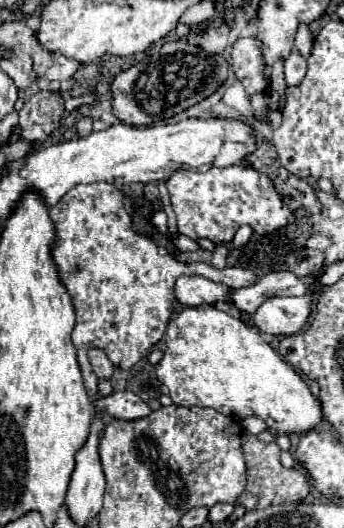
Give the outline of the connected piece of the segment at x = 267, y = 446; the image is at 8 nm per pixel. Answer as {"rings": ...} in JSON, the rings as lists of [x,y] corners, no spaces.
{"rings":[[[243,433],[241,439],[243,451],[245,451],[245,463],[247,463],[247,487],[239,495],[237,505],[243,505],[247,511],[253,509],[265,509],[275,503],[301,503],[309,495],[309,479],[299,469],[285,469],[279,461],[281,449],[277,443],[261,443],[257,435]]]}

